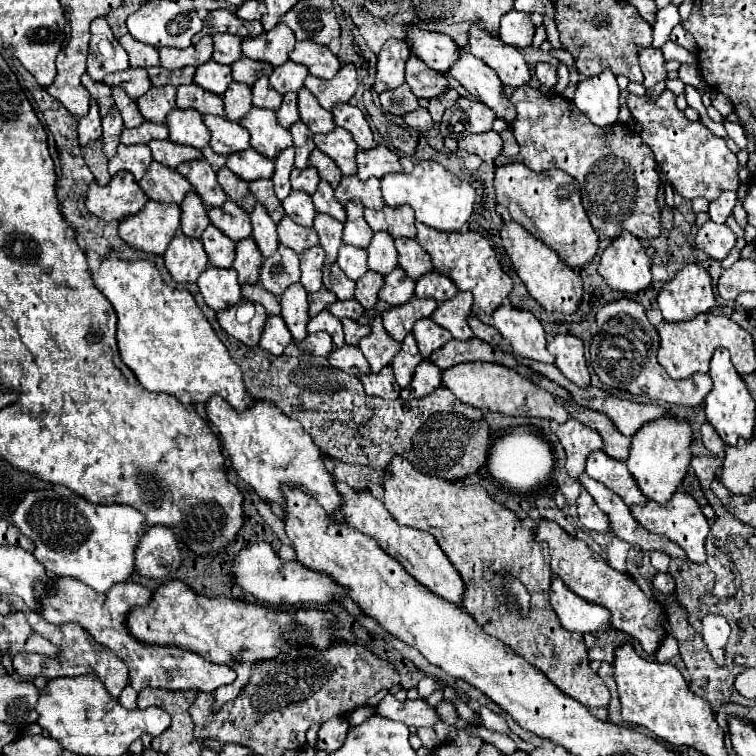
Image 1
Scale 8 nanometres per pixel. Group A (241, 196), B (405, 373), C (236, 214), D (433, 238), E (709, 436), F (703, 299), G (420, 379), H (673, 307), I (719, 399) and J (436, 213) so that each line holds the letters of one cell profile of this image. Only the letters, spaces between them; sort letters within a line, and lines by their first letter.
A
B
C
D
E
F H
G
I
J

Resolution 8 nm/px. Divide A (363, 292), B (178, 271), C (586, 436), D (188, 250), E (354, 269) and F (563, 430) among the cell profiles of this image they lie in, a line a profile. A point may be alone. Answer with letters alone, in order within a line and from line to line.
A
B D
C F
E

